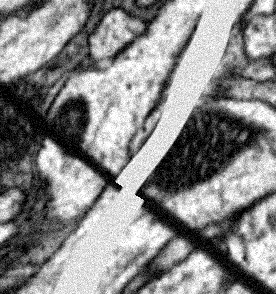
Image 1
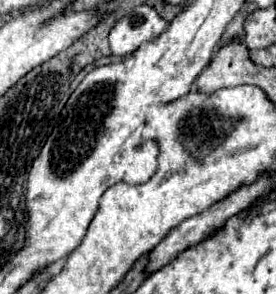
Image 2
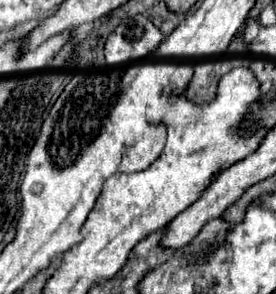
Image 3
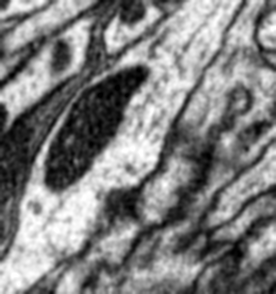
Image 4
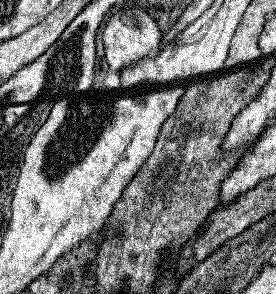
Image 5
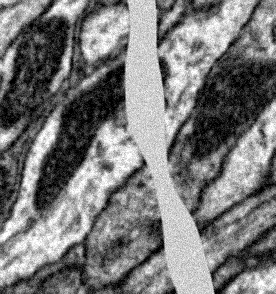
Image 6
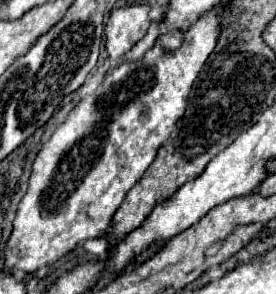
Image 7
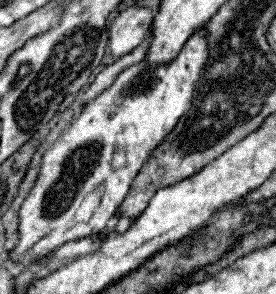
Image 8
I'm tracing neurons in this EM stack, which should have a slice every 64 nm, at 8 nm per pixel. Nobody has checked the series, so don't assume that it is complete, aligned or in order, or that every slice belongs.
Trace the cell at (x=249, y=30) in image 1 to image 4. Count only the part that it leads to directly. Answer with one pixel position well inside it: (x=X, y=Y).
(x=273, y=31)

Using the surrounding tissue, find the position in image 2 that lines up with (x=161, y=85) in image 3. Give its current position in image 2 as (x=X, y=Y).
(x=159, y=100)

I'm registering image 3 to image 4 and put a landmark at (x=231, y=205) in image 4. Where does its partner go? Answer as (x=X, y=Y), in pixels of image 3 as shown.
(x=230, y=192)

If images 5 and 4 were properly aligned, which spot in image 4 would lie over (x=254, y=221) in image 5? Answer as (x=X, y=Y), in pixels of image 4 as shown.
(x=252, y=231)

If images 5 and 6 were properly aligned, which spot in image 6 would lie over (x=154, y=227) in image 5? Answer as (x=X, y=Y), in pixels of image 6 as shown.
(x=139, y=244)

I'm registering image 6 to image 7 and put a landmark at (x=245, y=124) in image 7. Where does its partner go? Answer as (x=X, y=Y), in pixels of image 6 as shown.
(x=249, y=120)

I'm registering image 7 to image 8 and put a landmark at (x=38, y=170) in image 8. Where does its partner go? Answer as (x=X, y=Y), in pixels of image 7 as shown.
(x=35, y=171)

